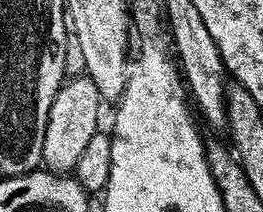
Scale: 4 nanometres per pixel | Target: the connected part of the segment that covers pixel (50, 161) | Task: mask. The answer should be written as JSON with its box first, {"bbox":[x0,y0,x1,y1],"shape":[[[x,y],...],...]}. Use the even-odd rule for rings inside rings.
{"bbox":[41,74,104,176],"shape":[[[85,74],[72,76],[58,89],[56,98],[52,98],[52,110],[48,110],[48,126],[44,126],[44,150],[42,151],[41,167],[45,171],[55,172],[57,176],[69,176],[73,173],[76,162],[80,162],[80,154],[84,151],[84,146],[88,146],[90,139],[100,131],[98,111],[104,107],[102,95],[96,90],[96,86],[91,82],[89,76]]]}

